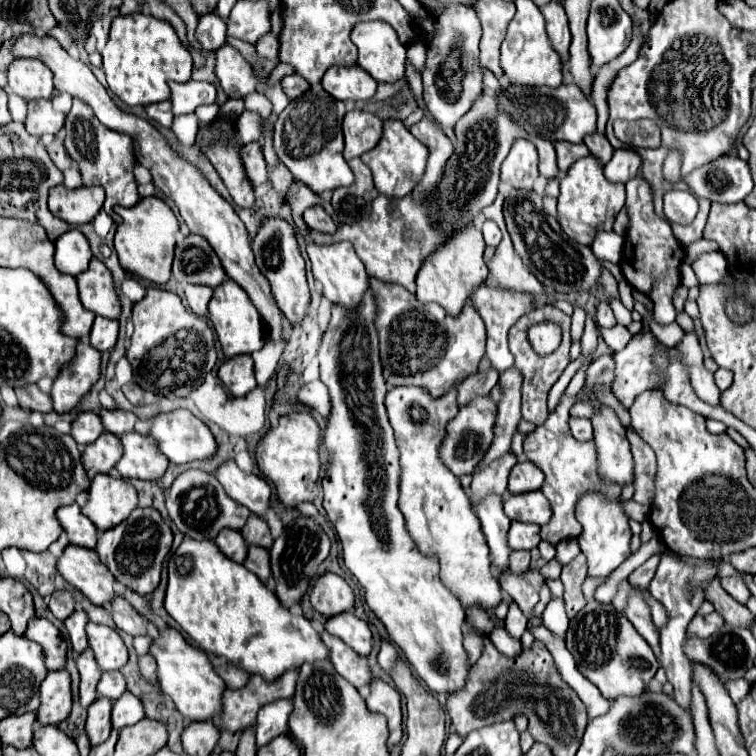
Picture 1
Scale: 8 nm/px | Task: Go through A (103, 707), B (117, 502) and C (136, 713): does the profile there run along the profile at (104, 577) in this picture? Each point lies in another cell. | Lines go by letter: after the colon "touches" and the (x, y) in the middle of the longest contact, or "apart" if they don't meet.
A: apart
B: apart
C: apart

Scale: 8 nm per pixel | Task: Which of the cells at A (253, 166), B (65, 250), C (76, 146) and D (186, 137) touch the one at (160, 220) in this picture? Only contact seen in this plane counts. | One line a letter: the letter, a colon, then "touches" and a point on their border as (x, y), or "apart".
A: apart
B: apart
C: touches (124, 206)
D: apart

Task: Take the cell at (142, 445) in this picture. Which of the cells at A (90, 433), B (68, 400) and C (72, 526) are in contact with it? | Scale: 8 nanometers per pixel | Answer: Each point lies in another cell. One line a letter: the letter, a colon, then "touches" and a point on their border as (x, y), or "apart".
A: apart
B: apart
C: apart

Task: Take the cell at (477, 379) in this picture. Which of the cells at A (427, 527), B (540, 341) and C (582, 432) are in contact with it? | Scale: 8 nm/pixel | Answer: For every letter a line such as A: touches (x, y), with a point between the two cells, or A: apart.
A: touches (457, 394)
B: apart
C: apart

